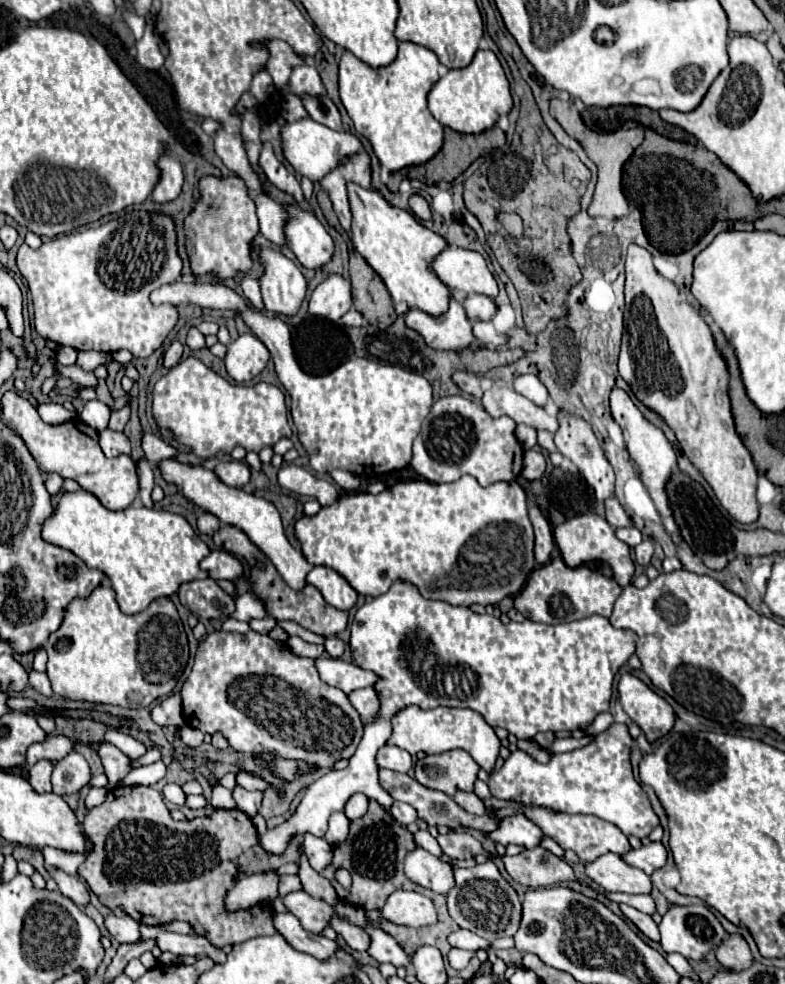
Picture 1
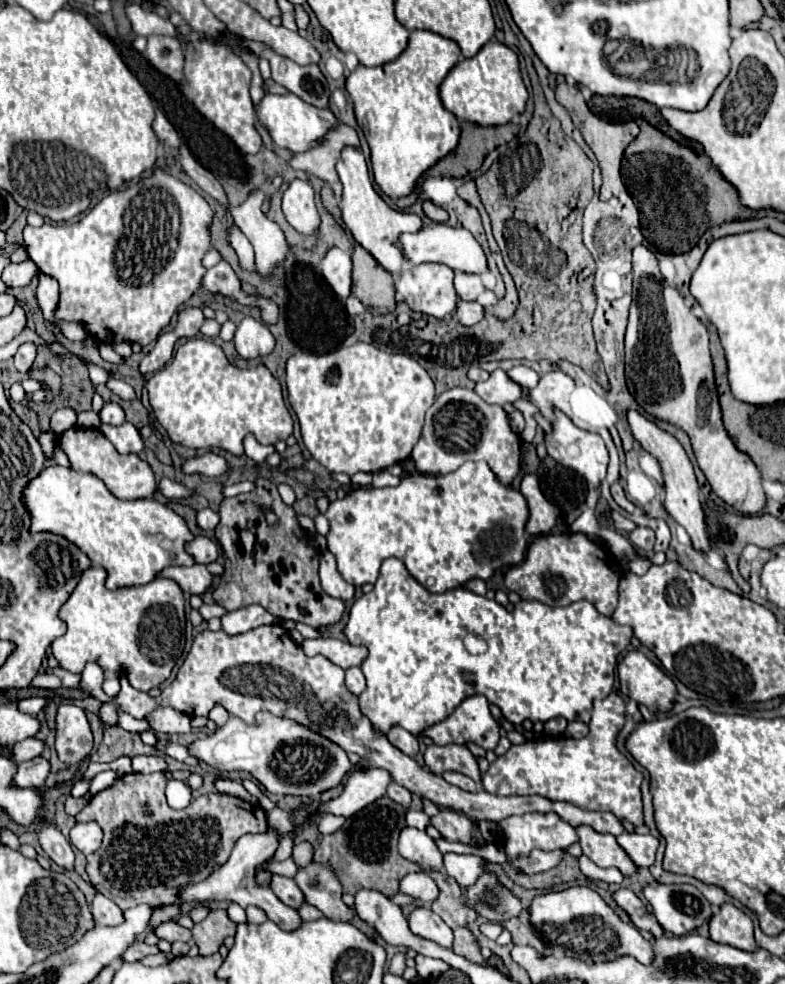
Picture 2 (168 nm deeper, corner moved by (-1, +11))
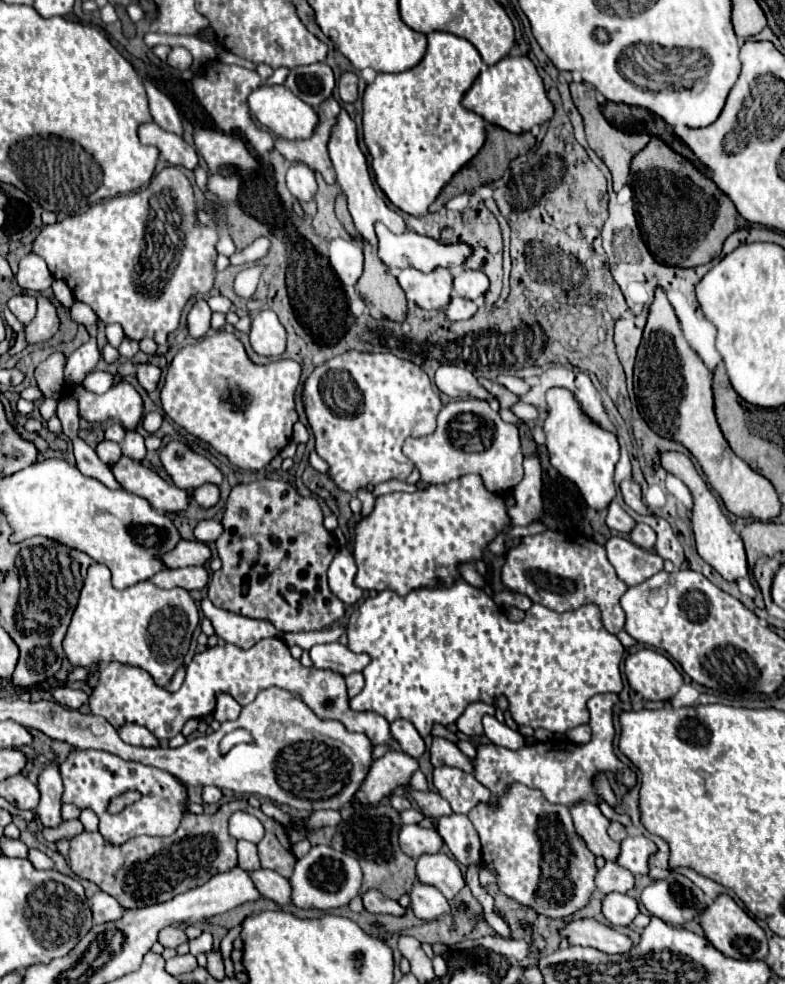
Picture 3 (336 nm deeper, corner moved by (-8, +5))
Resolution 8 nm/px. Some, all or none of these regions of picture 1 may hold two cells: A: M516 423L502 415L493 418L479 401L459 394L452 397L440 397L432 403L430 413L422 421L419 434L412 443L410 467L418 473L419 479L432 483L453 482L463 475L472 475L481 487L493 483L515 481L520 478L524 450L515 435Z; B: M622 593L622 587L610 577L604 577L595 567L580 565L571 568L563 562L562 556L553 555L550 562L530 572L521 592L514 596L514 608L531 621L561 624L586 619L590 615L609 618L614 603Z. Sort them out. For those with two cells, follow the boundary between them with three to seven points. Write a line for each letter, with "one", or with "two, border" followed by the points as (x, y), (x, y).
A: one
B: one

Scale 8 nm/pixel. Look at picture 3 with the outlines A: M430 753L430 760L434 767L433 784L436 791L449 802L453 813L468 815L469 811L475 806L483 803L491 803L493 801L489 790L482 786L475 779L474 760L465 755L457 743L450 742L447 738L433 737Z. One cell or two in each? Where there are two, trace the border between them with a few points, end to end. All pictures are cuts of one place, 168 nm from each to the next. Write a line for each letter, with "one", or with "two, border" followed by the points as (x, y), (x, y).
A: two, border (434, 768), (440, 765), (450, 765), (473, 774)

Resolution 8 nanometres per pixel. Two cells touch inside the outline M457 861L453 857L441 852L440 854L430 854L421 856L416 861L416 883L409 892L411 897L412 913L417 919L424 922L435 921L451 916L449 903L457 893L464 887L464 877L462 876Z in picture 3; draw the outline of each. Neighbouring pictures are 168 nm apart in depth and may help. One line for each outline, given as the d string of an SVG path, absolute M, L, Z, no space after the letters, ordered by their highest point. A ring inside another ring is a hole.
M443 852L421 856L416 861L416 879L424 886L437 888L450 903L464 887L459 867L453 857Z
M416 881L409 895L412 913L417 919L428 922L451 916L450 905L437 888L424 886Z

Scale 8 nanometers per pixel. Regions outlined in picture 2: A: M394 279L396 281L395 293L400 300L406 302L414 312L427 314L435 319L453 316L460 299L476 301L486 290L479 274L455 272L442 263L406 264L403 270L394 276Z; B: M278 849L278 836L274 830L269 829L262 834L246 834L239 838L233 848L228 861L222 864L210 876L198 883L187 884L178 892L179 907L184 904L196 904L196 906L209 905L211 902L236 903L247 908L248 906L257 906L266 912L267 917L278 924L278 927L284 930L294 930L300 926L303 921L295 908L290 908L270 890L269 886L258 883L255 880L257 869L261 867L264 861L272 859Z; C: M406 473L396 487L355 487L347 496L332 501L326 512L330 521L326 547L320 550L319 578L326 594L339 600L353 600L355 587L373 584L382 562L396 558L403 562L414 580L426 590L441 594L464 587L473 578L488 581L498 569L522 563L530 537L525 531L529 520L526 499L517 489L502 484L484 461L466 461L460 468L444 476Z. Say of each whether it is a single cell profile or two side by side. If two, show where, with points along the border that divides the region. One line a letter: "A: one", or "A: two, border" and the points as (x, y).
A: two, border (455, 272), (452, 279), (453, 288), (461, 298)
B: one
C: two, border (326, 547), (335, 557), (337, 571), (355, 586)

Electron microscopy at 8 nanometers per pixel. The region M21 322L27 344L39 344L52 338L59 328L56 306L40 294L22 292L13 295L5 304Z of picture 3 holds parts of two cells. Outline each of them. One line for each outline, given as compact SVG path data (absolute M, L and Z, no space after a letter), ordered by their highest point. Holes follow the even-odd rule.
M22 292L20 295L13 295L13 298L11 297L4 305L15 314L14 316L22 325L29 324L37 309L36 294Z
M36 294L37 309L33 320L22 326L22 333L27 344L39 344L52 338L59 328L56 306L43 295Z

